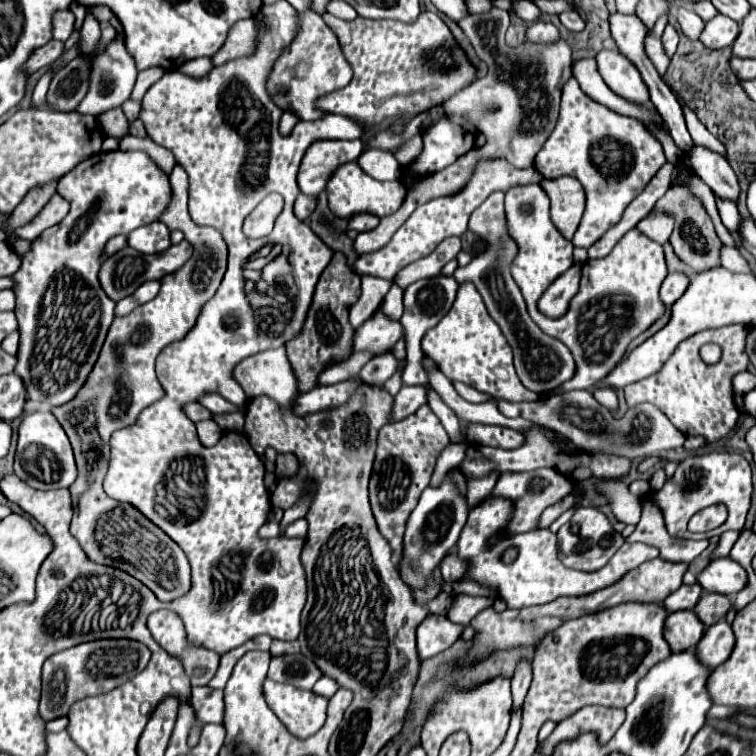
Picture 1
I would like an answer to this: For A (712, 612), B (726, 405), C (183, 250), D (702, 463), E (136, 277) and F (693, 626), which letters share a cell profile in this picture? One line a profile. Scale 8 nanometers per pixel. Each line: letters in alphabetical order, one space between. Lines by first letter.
A
B
C E
D
F

